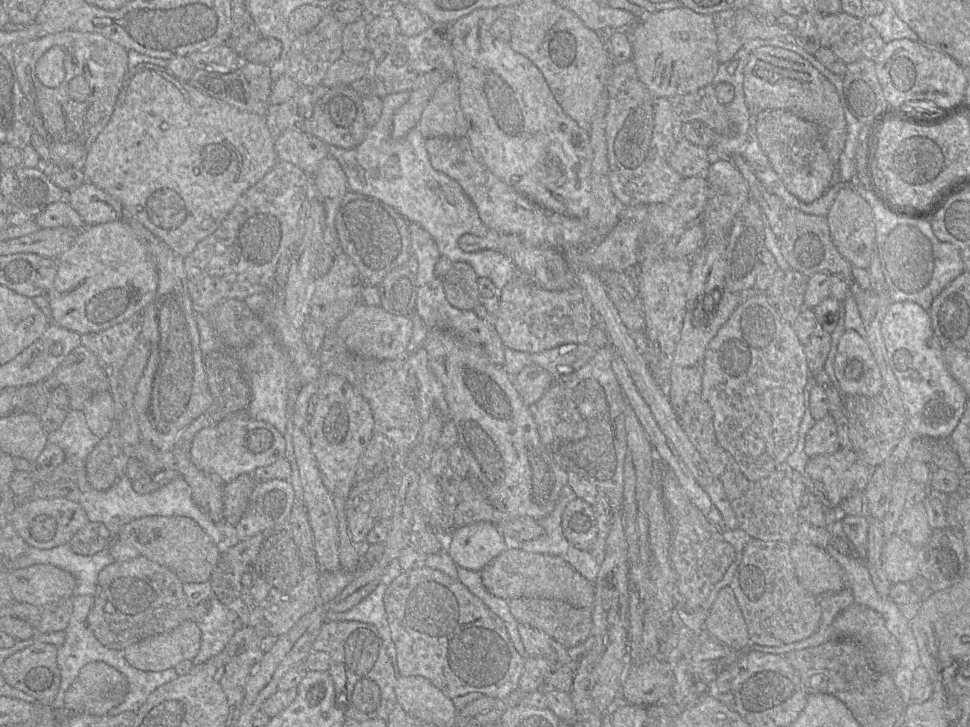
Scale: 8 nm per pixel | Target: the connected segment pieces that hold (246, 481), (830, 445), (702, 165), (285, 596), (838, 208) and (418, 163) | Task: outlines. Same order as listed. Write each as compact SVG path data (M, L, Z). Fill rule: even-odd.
M242 474L223 486L224 520L236 526L241 520L254 488L252 475Z
M831 414L816 421L806 435L804 451L809 458L829 455L840 448L836 422Z
M684 136L670 153L668 163L683 178L705 175L711 164L708 149L694 145Z
M295 503L289 517L283 523L240 540L235 546L221 553L209 581L218 600L239 616L243 626L254 628L258 634L280 636L321 604L319 573L306 507L304 503Z
M841 188L826 216L831 239L839 253L852 265L868 268L875 251L876 231L869 203L854 188Z
M400 92L382 98L380 119L368 129L362 143L352 149L327 145L328 152L345 173L349 191L374 197L393 207L408 223L420 225L432 236L441 256L446 256L452 263L468 263L477 277L489 278L501 290L518 271L513 261L498 250L467 253L458 245L464 234L485 237L488 232L472 201L458 182L432 167L425 147L426 138L417 126L400 140L391 137L393 116L409 96L410 92Z

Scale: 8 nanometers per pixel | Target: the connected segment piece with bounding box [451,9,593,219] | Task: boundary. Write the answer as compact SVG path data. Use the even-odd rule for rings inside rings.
M477 9L459 18L451 24L451 51L455 63L455 77L459 82L459 100L466 119L467 135L472 153L478 161L484 164L496 177L512 187L517 192L529 198L538 206L553 213L565 214L569 217L584 219L590 204L590 173L593 160L593 149L589 132L580 128L575 120L568 116L555 100L547 82L539 69L525 56L513 51L509 43L496 38L491 27L497 19L494 9Z

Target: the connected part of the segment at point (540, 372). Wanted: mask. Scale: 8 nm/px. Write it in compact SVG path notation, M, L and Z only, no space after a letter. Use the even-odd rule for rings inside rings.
M537 364L525 366L513 379L513 384L528 406L542 398L554 380L554 376Z

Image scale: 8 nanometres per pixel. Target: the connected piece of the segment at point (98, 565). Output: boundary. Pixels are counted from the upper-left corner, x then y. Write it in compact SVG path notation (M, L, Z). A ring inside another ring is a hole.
M66 543L50 549L30 546L18 558L6 562L9 568L21 569L35 564L51 564L71 573L76 579L74 595L93 595L96 591L100 572L114 561L109 548L84 556L75 553L70 544Z

